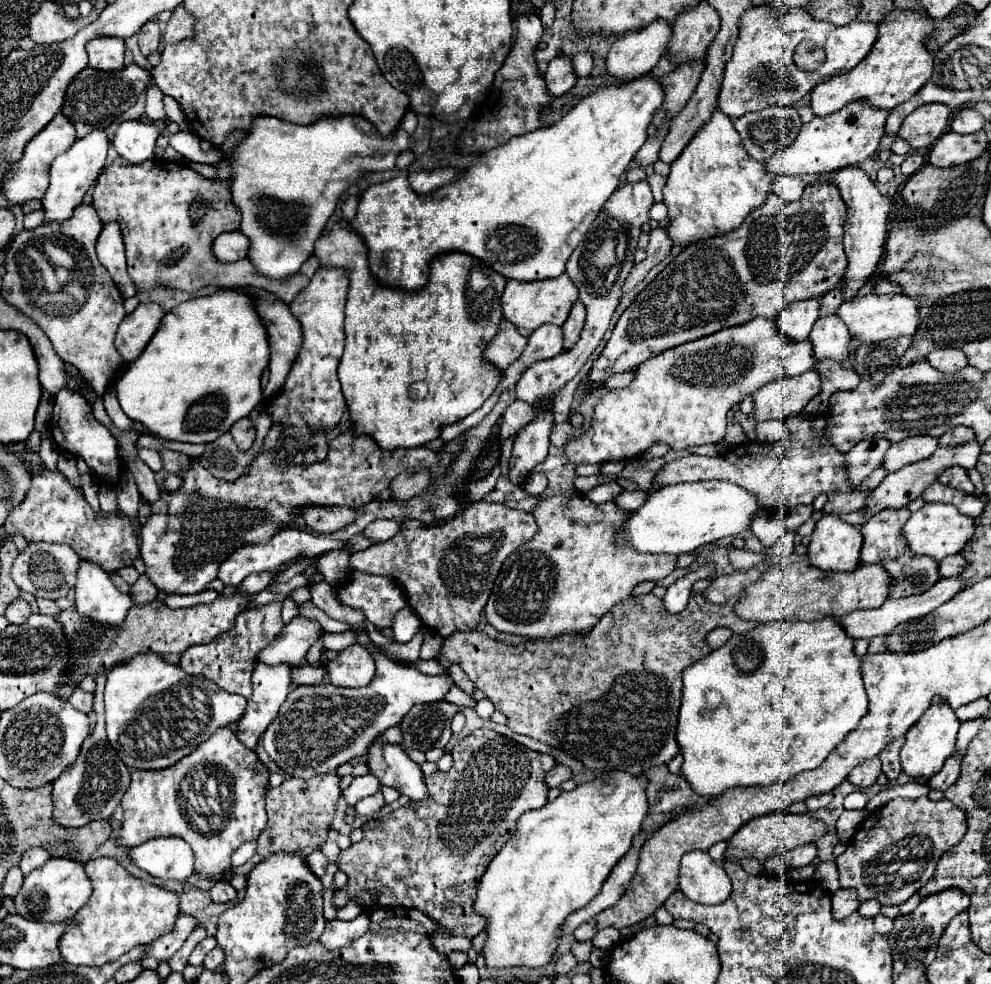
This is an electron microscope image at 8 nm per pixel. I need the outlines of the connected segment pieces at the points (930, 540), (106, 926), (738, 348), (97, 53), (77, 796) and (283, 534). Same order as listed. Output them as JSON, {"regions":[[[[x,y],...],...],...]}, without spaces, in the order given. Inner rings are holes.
{"regions":[[[[925,504],[921,510],[913,512],[907,524],[903,526],[903,536],[907,540],[907,546],[921,556],[931,556],[937,562],[943,560],[945,556],[957,554],[967,540],[971,540],[975,528],[973,528],[973,518],[957,514],[957,508],[951,504]]],[[[109,856],[89,860],[85,864],[85,872],[91,878],[93,894],[89,902],[75,914],[67,932],[61,938],[61,956],[65,962],[75,964],[75,966],[97,966],[99,968],[105,962],[115,962],[119,956],[123,956],[131,948],[139,944],[149,944],[153,942],[153,938],[159,938],[161,934],[167,934],[169,930],[173,930],[173,922],[179,916],[179,898],[171,890],[165,890],[165,888],[159,888],[155,884],[135,878],[123,868],[121,862]]],[[[753,318],[747,324],[723,328],[713,336],[669,348],[649,358],[649,362],[633,370],[635,378],[627,388],[607,390],[593,410],[589,430],[581,436],[571,436],[565,442],[565,456],[577,466],[605,464],[633,460],[655,444],[667,444],[675,452],[685,452],[701,444],[719,444],[727,432],[727,414],[733,404],[741,402],[745,396],[753,394],[771,380],[777,380],[781,376],[797,376],[809,368],[813,368],[813,348],[809,346],[809,340],[789,340],[785,334],[781,334],[781,330],[777,330],[775,322]]],[[[101,36],[87,42],[89,66],[97,70],[119,70],[123,68],[123,52],[125,42],[113,36]]],[[[106,673],[98,674],[95,681],[94,710],[97,715],[95,730],[83,742],[81,754],[77,756],[73,766],[69,766],[69,770],[65,770],[53,782],[53,820],[65,828],[79,828],[93,820],[111,818],[115,806],[121,802],[121,798],[131,782],[129,768],[121,762],[121,758],[117,758],[117,754],[113,752],[113,748],[107,740],[107,734],[105,734],[103,693]]],[[[283,528],[279,534],[275,534],[267,544],[253,544],[253,546],[241,546],[241,550],[233,552],[219,568],[219,580],[223,580],[227,586],[237,586],[247,578],[251,572],[261,570],[277,570],[285,564],[301,562],[303,558],[313,558],[317,554],[323,554],[327,550],[341,550],[345,542],[337,542],[331,538],[331,534],[311,534],[301,528]]]]}

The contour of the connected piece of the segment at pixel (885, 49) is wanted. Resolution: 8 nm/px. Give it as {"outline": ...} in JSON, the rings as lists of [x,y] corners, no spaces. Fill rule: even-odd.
{"outline":[[[891,10],[883,20],[877,22],[877,28],[879,28],[879,34],[877,34],[877,42],[873,44],[873,50],[869,50],[869,54],[853,70],[833,76],[813,88],[811,108],[817,116],[829,116],[829,114],[841,110],[847,102],[861,100],[861,98],[869,100],[877,108],[891,110],[897,104],[909,100],[921,86],[925,86],[925,82],[929,82],[929,78],[933,74],[933,54],[927,48],[927,40],[931,38],[931,34],[935,30],[935,20],[929,18],[929,14],[921,14],[915,10]]]}

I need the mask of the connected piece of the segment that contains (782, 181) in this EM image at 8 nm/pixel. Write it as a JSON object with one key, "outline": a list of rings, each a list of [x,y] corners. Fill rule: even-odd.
{"outline":[[[775,176],[773,180],[773,192],[787,202],[799,200],[803,186],[805,186],[805,180],[793,178],[793,176]]]}

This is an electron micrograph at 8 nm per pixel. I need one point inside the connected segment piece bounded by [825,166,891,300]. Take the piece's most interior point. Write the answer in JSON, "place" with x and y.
{"place":[865,230]}

